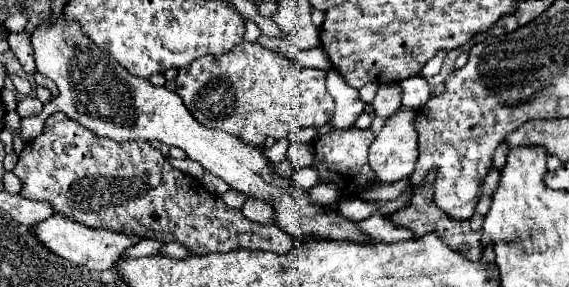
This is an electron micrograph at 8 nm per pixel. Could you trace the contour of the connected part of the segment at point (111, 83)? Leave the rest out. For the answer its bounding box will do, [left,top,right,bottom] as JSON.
[32,16,368,242]

